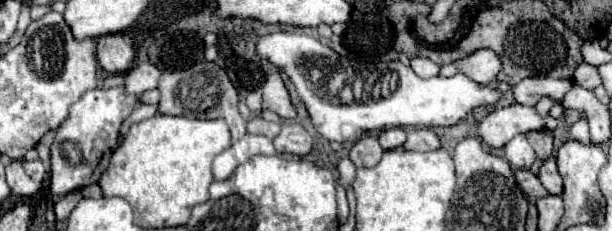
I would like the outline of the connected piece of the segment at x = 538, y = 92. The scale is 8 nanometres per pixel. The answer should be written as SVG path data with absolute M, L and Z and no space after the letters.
M530 77L530 79L522 79L512 91L514 91L516 103L534 107L542 95L552 95L554 99L560 99L560 95L564 95L572 85L574 85L574 81L570 81L570 79L536 79L536 77Z

